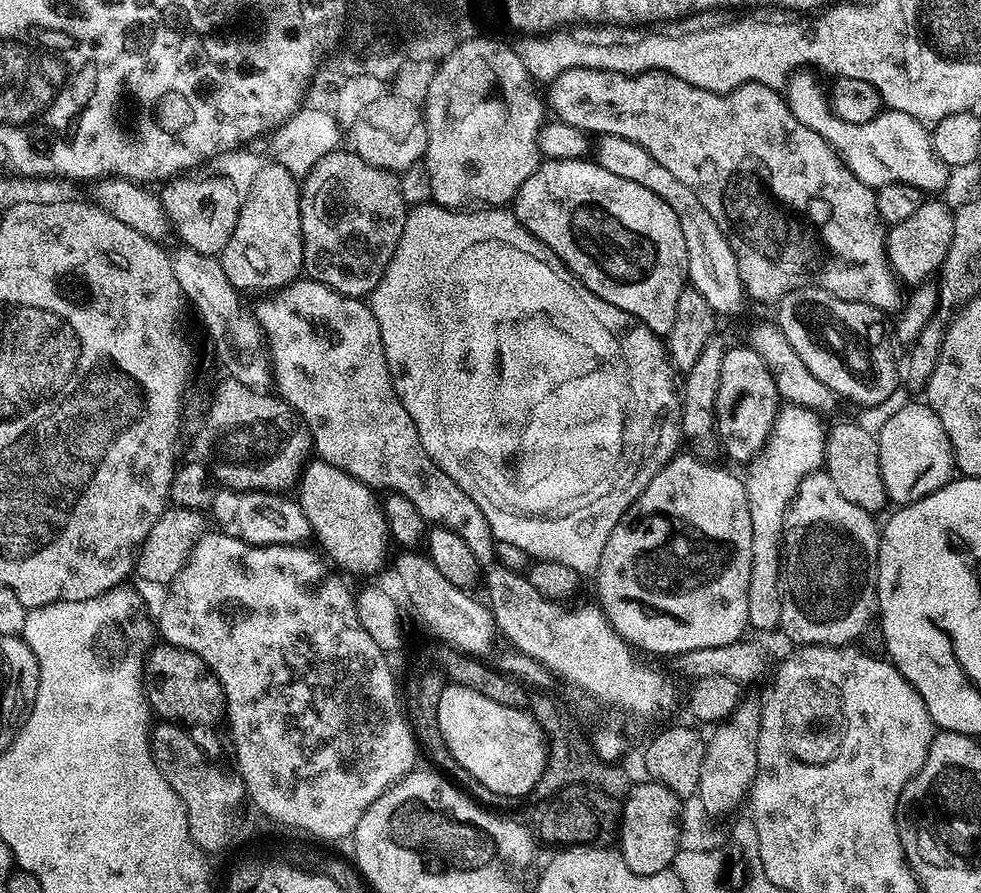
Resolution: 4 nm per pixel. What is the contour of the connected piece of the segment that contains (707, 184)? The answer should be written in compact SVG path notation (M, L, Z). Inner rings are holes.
M575 68L561 74L559 79L552 81L552 108L555 119L562 122L570 122L570 126L578 126L578 130L589 134L618 134L618 138L630 138L630 142L638 142L678 182L686 182L702 198L702 206L710 210L714 222L718 222L718 230L726 234L726 242L730 242L730 250L734 250L734 258L738 258L738 274L744 283L744 289L749 297L756 300L772 300L778 302L790 290L795 288L821 288L830 294L834 294L843 300L861 300L863 304L869 304L879 308L885 314L892 314L901 307L901 285L894 279L892 270L888 267L886 257L886 225L880 219L876 206L876 193L869 184L863 184L857 176L845 166L840 155L832 149L825 140L814 130L802 126L798 118L788 108L788 101L777 89L765 84L743 84L733 92L718 93L710 90L702 90L698 86L686 82L677 76L671 76L668 72L645 72L639 76L626 76L621 72L592 71L589 68Z

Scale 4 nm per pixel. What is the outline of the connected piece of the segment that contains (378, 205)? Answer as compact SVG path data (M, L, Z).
M337 150L322 157L303 177L300 184L300 217L304 239L303 275L330 286L343 296L367 297L378 286L390 266L390 258L398 250L402 230L406 226L409 205L396 185L397 177L386 169L368 165L349 150Z

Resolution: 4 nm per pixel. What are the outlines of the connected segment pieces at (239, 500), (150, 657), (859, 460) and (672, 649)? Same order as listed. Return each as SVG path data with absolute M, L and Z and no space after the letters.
M221 487L210 509L216 519L215 527L225 536L233 536L248 544L295 544L303 545L312 536L312 527L299 503L287 500L278 492L238 492L234 488Z
M160 642L149 651L144 657L144 697L148 699L148 707L153 713L156 712L161 721L169 724L177 724L181 726L193 726L195 724L215 725L216 719L225 715L224 707L224 691L218 682L218 678L206 666L206 662L202 662L202 658L198 658L198 654L194 654L185 648L176 648L173 644Z
M836 424L827 429L824 441L823 467L828 473L830 482L842 493L842 498L854 502L854 506L862 506L862 510L879 514L884 504L889 503L886 486L882 482L882 466L880 465L880 441L872 436L860 424Z
M677 454L669 460L668 465L661 470L658 474L654 474L654 478L650 482L650 486L646 486L646 490L640 492L640 496L634 503L626 510L626 514L622 514L622 518L618 522L618 526L614 526L614 530L610 530L610 538L606 538L606 550L602 550L602 558L600 559L600 565L596 567L594 573L594 579L596 579L596 592L600 595L598 599L599 607L604 609L605 614L608 616L608 621L614 626L614 630L620 637L627 640L633 648L644 652L657 652L660 656L672 656L672 658L679 657L682 652L689 652L690 650L702 650L706 646L726 646L730 642L741 639L745 635L744 631L749 631L750 625L748 623L747 614L747 595L750 591L750 576L751 576L751 530L752 523L750 522L750 502L748 501L748 489L745 481L740 480L732 472L727 472L724 468L719 468L718 465L712 464L716 462L709 462L707 459L691 454Z

